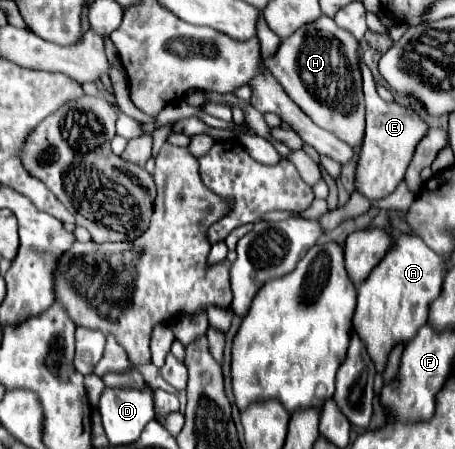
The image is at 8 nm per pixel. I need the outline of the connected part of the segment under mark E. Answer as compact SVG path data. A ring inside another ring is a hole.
M361 62L361 72L363 72L363 92L367 102L367 134L365 134L365 142L357 162L355 184L361 194L369 198L383 198L393 194L399 182L405 178L415 146L427 134L429 126L425 120L421 120L421 116L415 110L405 108L397 102L381 100L379 94L375 92L375 84L371 82L371 72L363 62Z

